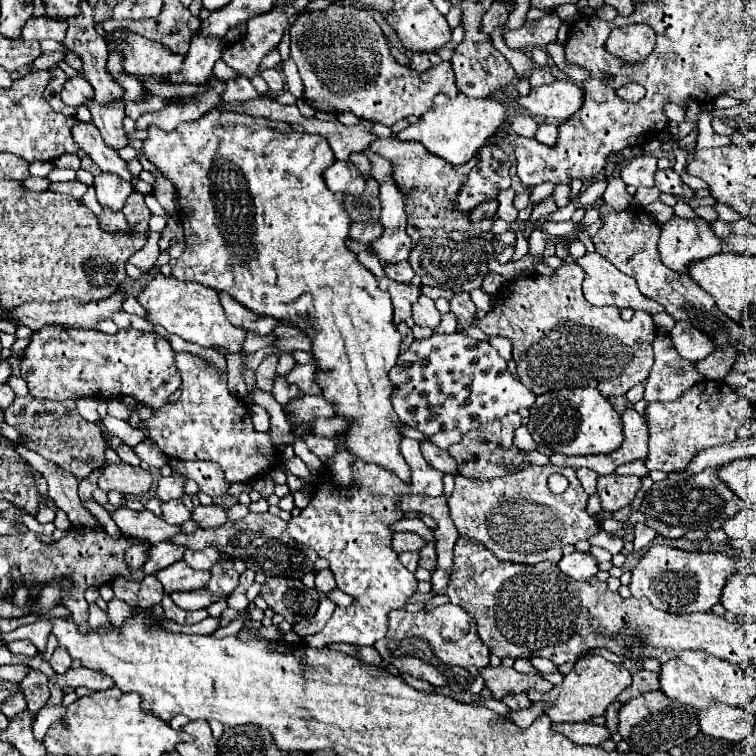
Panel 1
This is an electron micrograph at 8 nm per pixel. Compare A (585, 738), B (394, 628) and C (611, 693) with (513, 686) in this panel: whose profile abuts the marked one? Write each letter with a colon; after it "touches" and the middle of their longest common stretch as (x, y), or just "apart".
A: apart
B: touches (481, 675)
C: touches (540, 691)

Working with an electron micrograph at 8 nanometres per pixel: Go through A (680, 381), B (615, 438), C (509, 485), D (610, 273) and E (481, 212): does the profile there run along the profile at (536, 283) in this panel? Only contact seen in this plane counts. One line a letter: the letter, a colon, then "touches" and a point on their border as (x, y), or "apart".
A: touches (653, 358)
B: touches (575, 387)
C: apart
D: touches (583, 291)
E: apart

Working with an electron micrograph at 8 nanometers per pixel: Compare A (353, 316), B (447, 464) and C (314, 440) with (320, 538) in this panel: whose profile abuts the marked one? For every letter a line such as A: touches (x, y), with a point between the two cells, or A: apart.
A: touches (380, 464)
B: touches (427, 461)
C: touches (334, 450)

